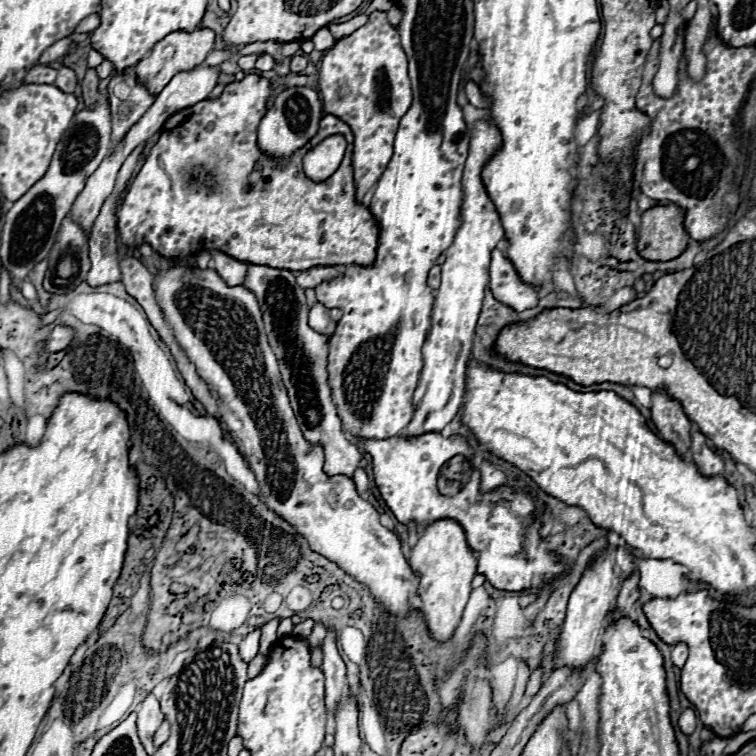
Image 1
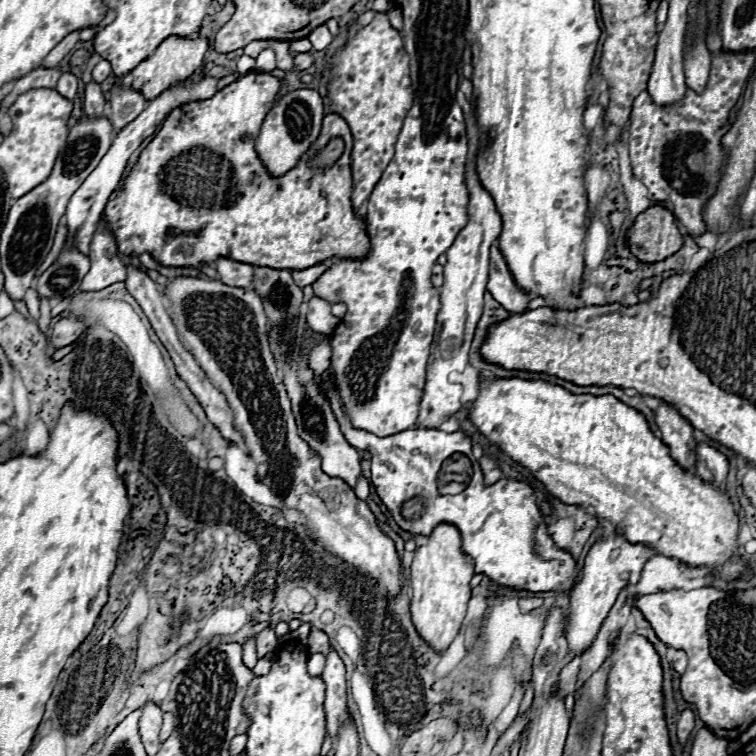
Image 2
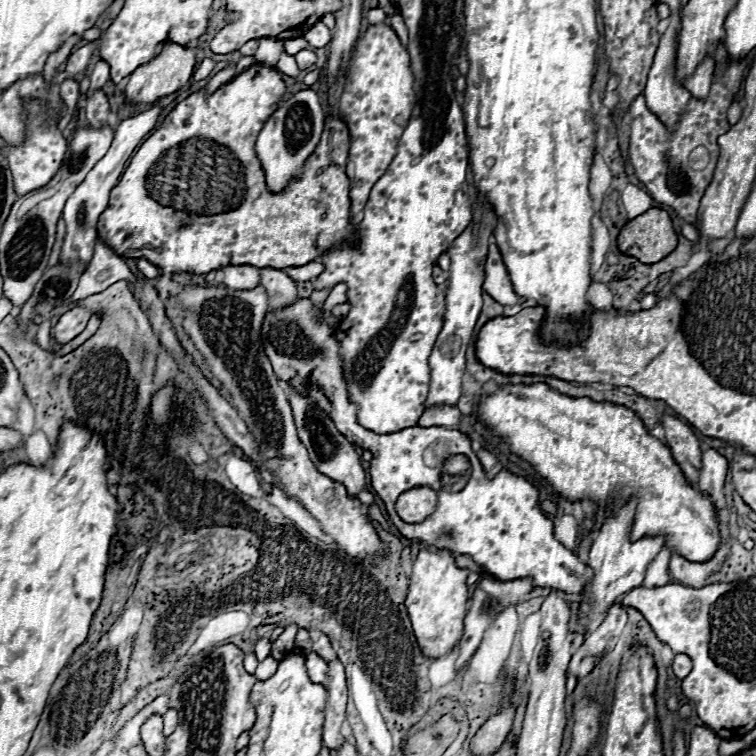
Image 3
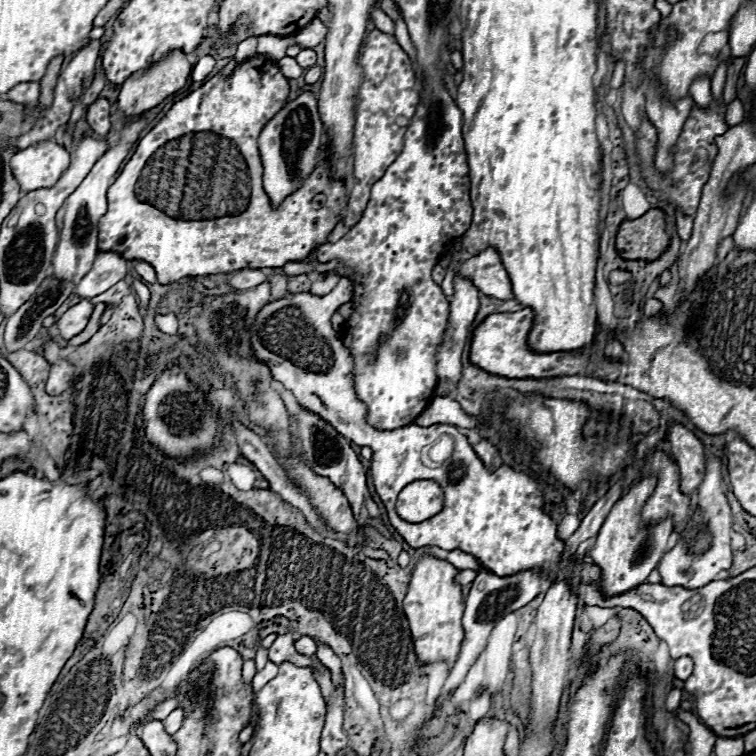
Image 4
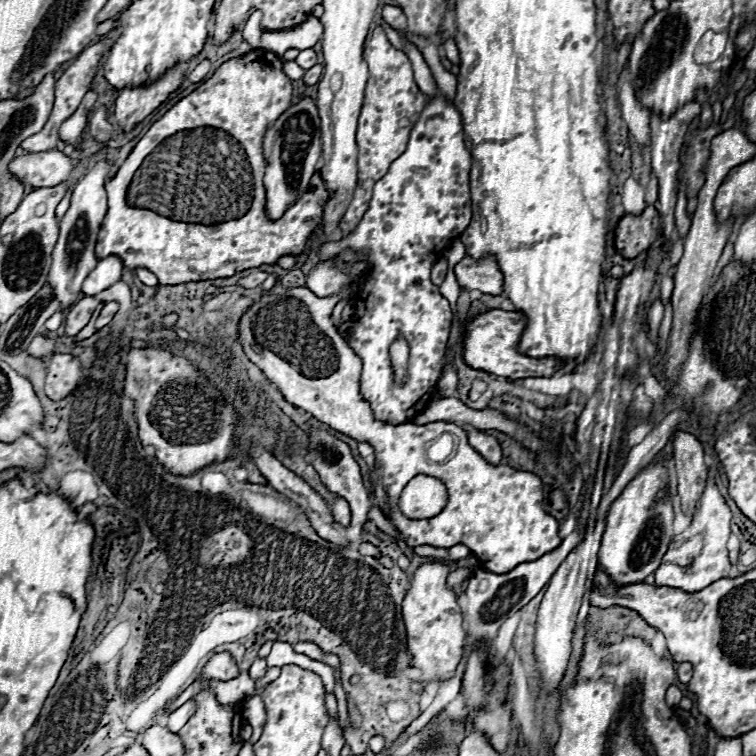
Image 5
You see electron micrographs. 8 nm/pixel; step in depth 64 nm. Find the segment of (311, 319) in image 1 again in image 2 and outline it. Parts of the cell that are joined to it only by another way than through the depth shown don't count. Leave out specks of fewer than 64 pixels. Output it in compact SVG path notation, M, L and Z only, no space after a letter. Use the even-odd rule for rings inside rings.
M314 296L308 302L308 324L314 332L324 332L324 334L332 334L336 324L340 322L336 316L332 316L330 312L330 304L324 298Z

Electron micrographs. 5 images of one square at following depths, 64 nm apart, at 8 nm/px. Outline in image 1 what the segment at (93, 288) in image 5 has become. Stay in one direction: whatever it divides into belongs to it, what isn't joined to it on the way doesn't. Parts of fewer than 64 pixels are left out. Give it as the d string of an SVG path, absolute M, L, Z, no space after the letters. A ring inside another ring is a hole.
M142 144L140 148L136 148L136 150L134 150L134 152L132 152L132 154L128 156L128 160L124 162L124 166L120 168L120 172L118 172L118 178L116 178L116 186L114 186L114 192L112 192L112 194L110 194L110 198L108 198L108 200L104 202L104 206L102 206L102 210L100 210L100 214L98 214L98 218L96 218L96 222L94 222L94 226L92 226L92 234L90 234L90 238L88 238L92 268L90 268L88 276L86 276L86 282L88 282L90 286L104 286L104 284L112 284L112 282L120 282L120 280L122 280L122 272L120 272L120 266L118 266L118 232L116 232L116 216L114 216L114 208L116 208L116 202L120 200L122 192L126 190L126 184L128 184L130 176L134 174L134 168L136 168L138 156L142 154L142 148L144 148L144 144Z

